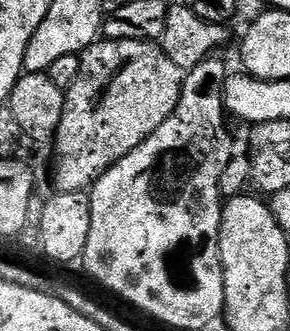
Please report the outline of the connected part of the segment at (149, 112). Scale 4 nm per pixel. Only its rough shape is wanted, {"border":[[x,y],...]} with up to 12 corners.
{"border":[[96,41],[64,97],[56,192],[83,192],[178,106],[155,41]]}

